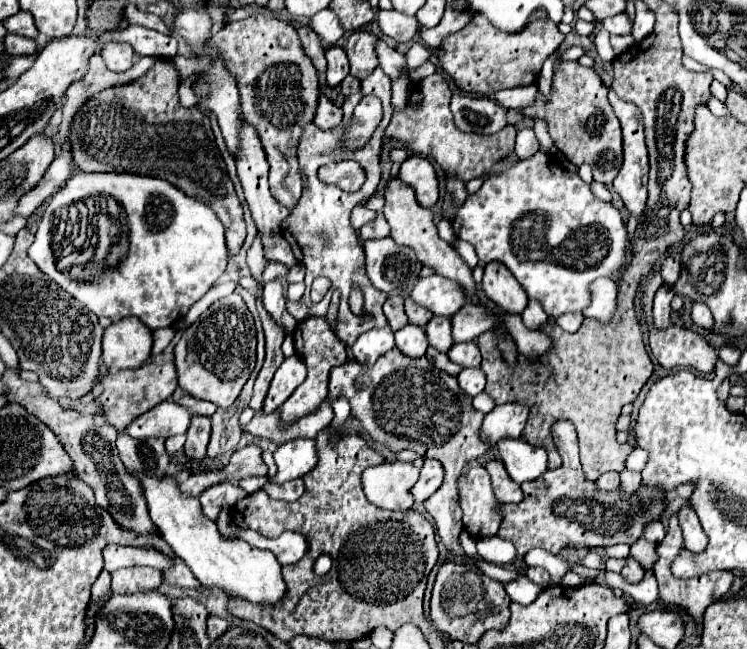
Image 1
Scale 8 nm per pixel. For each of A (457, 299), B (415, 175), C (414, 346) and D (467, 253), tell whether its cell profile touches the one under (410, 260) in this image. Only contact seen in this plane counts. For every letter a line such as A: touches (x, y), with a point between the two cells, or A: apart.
A: touches (413, 285)
B: apart
C: apart
D: apart

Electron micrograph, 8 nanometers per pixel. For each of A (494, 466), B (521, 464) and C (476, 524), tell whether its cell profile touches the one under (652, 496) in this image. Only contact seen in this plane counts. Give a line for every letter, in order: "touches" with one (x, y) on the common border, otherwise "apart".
A: touches (519, 501)
B: touches (534, 479)
C: touches (502, 520)

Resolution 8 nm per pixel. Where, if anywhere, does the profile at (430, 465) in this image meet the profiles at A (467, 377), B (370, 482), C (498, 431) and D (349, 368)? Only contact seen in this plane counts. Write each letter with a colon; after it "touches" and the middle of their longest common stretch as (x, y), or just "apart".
A: apart
B: touches (414, 485)
C: apart
D: touches (443, 475)

